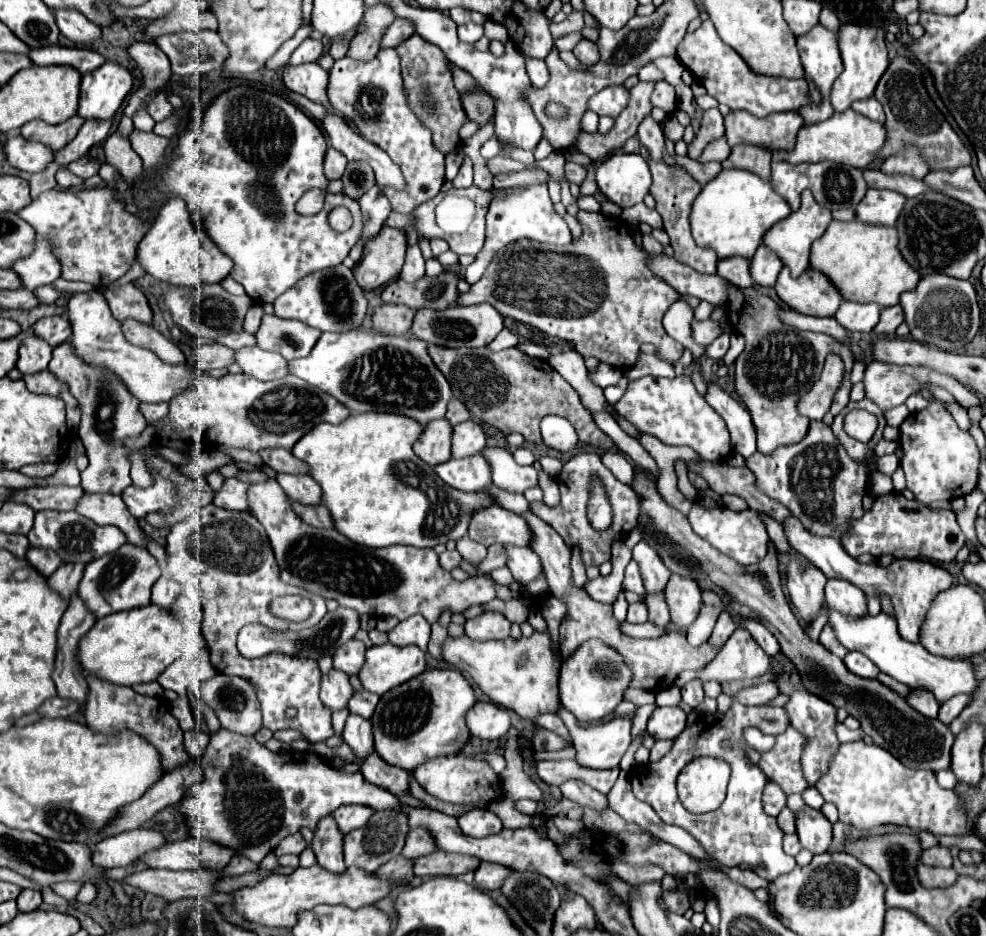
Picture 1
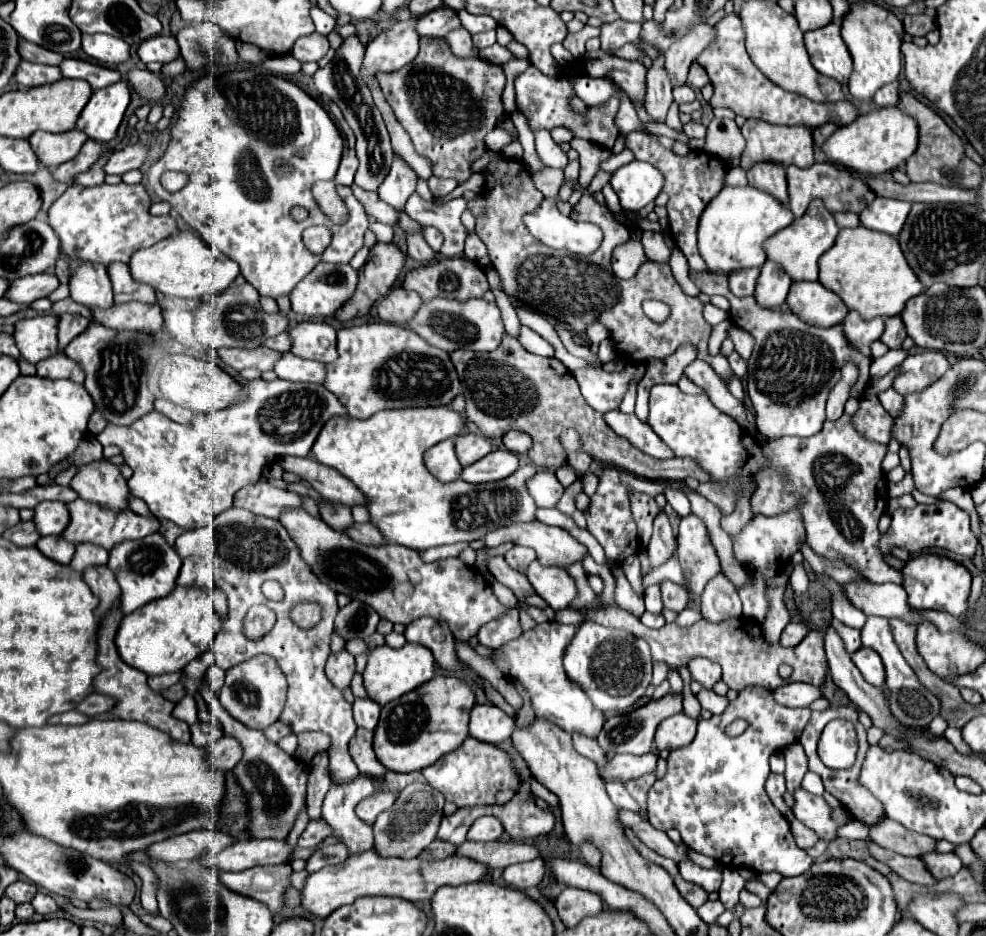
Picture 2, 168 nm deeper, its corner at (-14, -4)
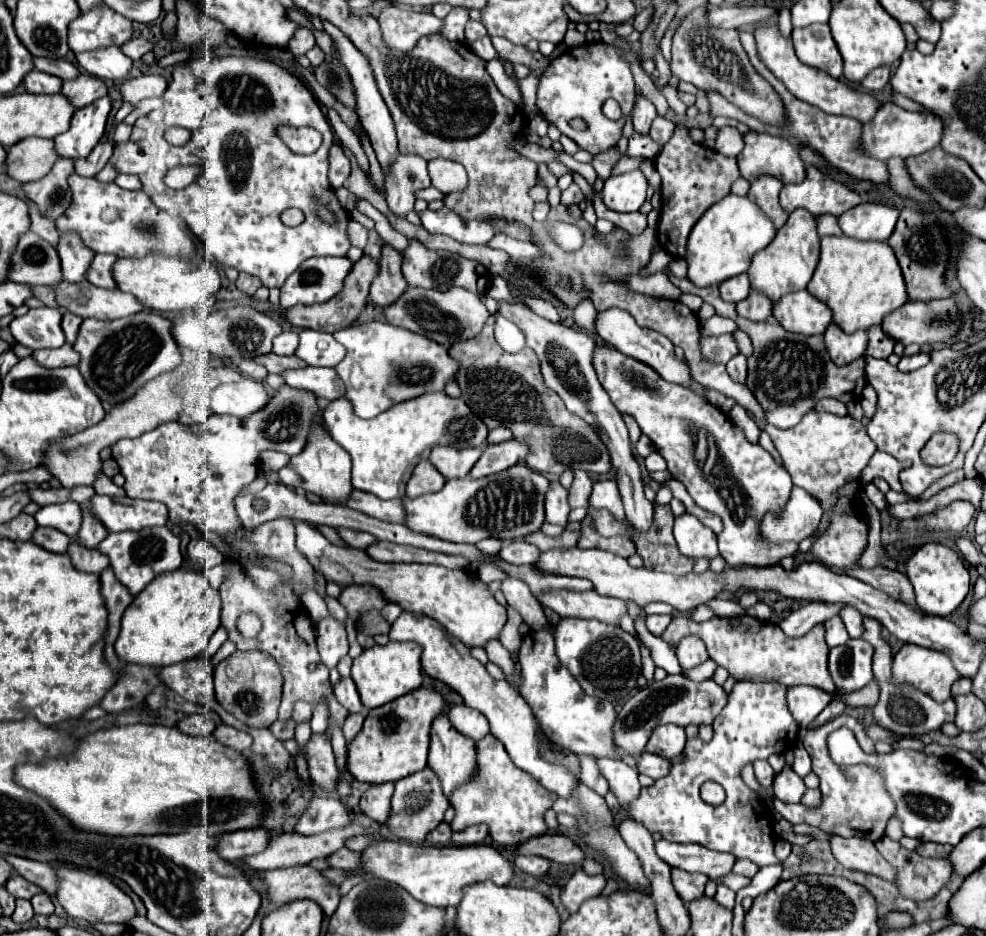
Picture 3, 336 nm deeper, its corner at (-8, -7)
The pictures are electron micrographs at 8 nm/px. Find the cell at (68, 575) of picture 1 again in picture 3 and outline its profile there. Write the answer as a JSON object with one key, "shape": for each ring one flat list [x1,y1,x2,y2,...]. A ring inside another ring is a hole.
{"shape":[[83,509,83,525,77,533,77,541,85,547,97,547,109,533,105,531,105,525,99,523,99,519,93,519,89,511]]}

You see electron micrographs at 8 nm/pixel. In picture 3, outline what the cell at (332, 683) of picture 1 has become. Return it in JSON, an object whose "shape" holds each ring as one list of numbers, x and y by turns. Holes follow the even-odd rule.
{"shape":[[331,615,321,619,317,623,317,649,327,669,335,669,337,661,349,651,345,625,337,623,337,619,333,619]]}

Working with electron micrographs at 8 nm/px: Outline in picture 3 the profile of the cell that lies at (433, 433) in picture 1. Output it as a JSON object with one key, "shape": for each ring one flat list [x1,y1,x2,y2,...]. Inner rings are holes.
{"shape":[[423,459,423,461,415,467,411,479,407,481,405,495,413,499,413,497,419,497,419,495,425,495,425,493,435,493,435,491,439,491,443,485,445,485,443,475,441,475,427,459]]}

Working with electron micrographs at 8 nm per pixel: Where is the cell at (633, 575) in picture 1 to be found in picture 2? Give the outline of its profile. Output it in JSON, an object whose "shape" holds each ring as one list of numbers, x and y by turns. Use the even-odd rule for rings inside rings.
{"shape":[[651,584,645,588,645,608,653,614,659,614,663,610,663,602,661,602,661,590,659,584]]}

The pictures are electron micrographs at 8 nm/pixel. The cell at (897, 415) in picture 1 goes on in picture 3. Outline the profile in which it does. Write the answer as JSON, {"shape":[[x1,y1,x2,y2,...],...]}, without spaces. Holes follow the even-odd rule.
{"shape":[[831,323,825,331,825,349,829,351,833,363,837,367,843,367,865,355,867,339,869,339,867,331,857,331,847,335,835,323]]}

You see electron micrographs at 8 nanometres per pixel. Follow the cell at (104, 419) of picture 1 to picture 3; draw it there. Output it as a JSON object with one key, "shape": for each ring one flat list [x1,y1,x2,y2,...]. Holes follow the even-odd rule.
{"shape":[[147,309,115,321,85,319,73,345,81,355,79,371,85,375,87,385,101,397,103,403,123,403,133,397,149,379,171,371,177,367,177,363,181,363,181,353,171,329,173,323,169,319]]}

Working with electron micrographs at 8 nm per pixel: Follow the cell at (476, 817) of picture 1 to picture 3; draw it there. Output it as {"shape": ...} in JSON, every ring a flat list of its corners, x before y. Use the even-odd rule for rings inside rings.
{"shape":[[471,825,459,833,453,833,455,845,479,845,485,843,489,837,489,831,485,825]]}

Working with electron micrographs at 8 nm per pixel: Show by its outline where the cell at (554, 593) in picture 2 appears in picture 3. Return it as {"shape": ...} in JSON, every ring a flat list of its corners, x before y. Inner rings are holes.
{"shape":[[547,591,535,595,541,605,551,607,559,617,597,619,609,625,619,625,619,619,627,613,627,603,615,597,603,597,597,591]]}

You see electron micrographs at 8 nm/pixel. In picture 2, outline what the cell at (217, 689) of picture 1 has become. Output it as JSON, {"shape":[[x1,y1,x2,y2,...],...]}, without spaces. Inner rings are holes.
{"shape":[[261,654,261,656,255,656,253,660,247,660,227,670,225,684,219,692,219,698,221,698,223,708,235,720,239,720,251,730,265,730,279,720,279,714,285,704,285,694,287,694,287,680,281,668,275,664,271,656]]}

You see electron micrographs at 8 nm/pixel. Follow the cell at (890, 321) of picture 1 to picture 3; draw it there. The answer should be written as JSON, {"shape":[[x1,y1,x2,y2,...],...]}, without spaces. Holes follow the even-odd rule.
{"shape":[[871,327,869,329,869,345,867,345,865,355,877,357,877,359,887,359,893,353,893,345,895,345,895,341,889,335,885,335,881,331,881,327]]}

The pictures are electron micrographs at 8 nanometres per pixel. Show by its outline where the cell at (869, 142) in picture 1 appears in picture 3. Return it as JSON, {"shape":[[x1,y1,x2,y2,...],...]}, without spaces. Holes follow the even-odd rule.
{"shape":[[885,103,881,105,881,109,877,111,877,115,863,125,863,139,861,139,861,147,865,149,867,155,887,161,891,157,913,157,913,155,921,155,933,147,937,147,941,143,941,135,943,135,943,121,941,117,933,115,933,113,913,113,913,111,905,111,893,103]]}

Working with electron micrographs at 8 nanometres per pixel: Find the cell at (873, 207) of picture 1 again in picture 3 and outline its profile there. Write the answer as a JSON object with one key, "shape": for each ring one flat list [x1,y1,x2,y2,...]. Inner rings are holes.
{"shape":[[865,201,839,215,839,227,859,241,887,241,895,229,899,211,887,203]]}

